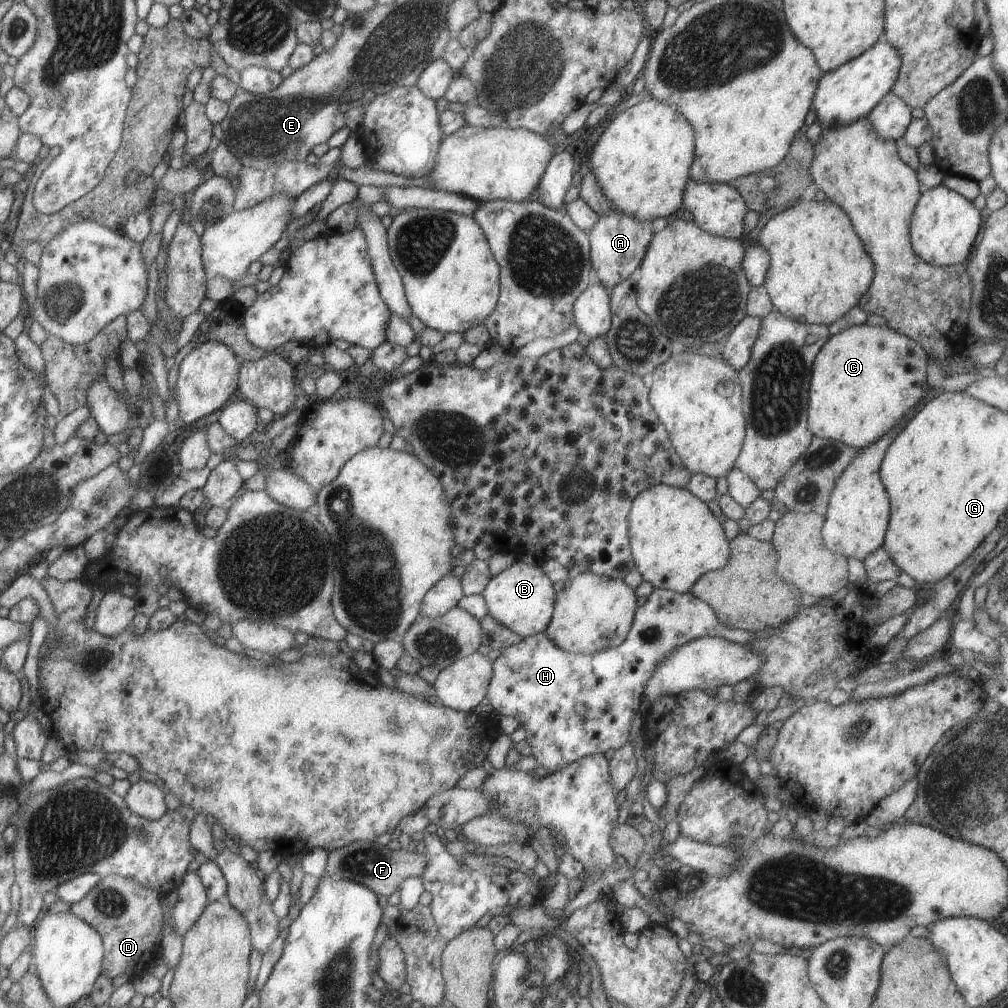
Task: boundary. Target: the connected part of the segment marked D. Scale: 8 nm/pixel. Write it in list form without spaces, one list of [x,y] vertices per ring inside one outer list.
[[[118,875],[103,876],[99,882],[95,884],[87,892],[87,895],[77,903],[70,905],[70,912],[89,924],[91,928],[99,934],[102,941],[104,951],[100,975],[111,980],[121,974],[126,975],[129,981],[146,975],[148,968],[157,961],[158,953],[161,951],[157,938],[159,938],[162,930],[162,909],[161,894],[148,887],[143,887],[134,879],[121,877]]]

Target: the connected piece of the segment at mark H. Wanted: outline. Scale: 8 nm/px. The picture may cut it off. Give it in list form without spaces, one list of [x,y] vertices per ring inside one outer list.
[[[655,589],[650,596],[647,596],[645,600],[640,601],[638,608],[635,610],[635,615],[626,638],[617,647],[612,647],[595,653],[569,653],[568,651],[563,651],[561,648],[556,647],[550,638],[547,637],[544,632],[541,632],[534,636],[522,638],[519,643],[501,649],[501,654],[499,654],[499,657],[492,663],[492,676],[490,684],[487,686],[486,698],[489,701],[489,706],[491,707],[492,712],[495,712],[497,715],[514,718],[519,723],[519,727],[522,727],[523,730],[525,730],[525,741],[527,742],[527,745],[529,745],[529,750],[531,751],[530,756],[537,761],[538,767],[549,771],[549,773],[556,772],[557,770],[561,771],[565,766],[572,764],[575,760],[580,760],[581,758],[597,754],[603,755],[607,750],[615,751],[623,746],[623,744],[626,744],[629,738],[631,718],[633,718],[634,714],[639,711],[638,709],[642,702],[644,685],[649,679],[649,676],[653,673],[655,666],[663,658],[666,658],[676,647],[702,637],[716,637],[739,645],[745,645],[756,639],[753,638],[753,632],[751,631],[731,629],[720,624],[719,620],[715,617],[715,612],[713,612],[707,604],[704,604],[695,596],[692,596],[689,591],[680,594],[668,589]]]

